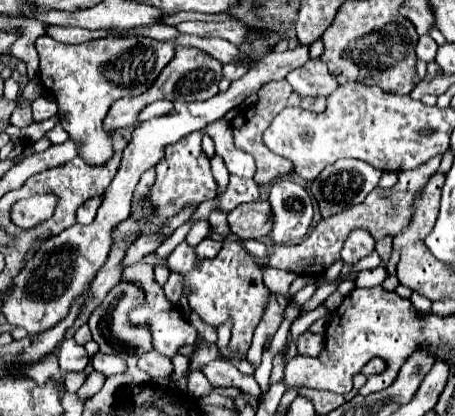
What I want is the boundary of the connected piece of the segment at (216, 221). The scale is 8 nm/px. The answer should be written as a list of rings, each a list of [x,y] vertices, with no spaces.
[[[217,209],[211,211],[209,223],[215,225],[215,233],[221,233],[223,237],[229,237],[231,235],[231,231],[227,227],[227,211],[217,211]]]

